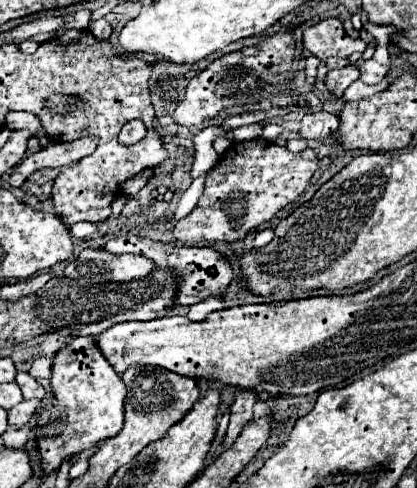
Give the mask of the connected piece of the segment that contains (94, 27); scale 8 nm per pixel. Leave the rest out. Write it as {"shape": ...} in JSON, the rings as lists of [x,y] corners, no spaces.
{"shape":[[[97,19],[97,21],[91,21],[89,23],[89,31],[95,35],[95,37],[109,37],[111,35],[111,25],[105,21],[105,19]]]}

